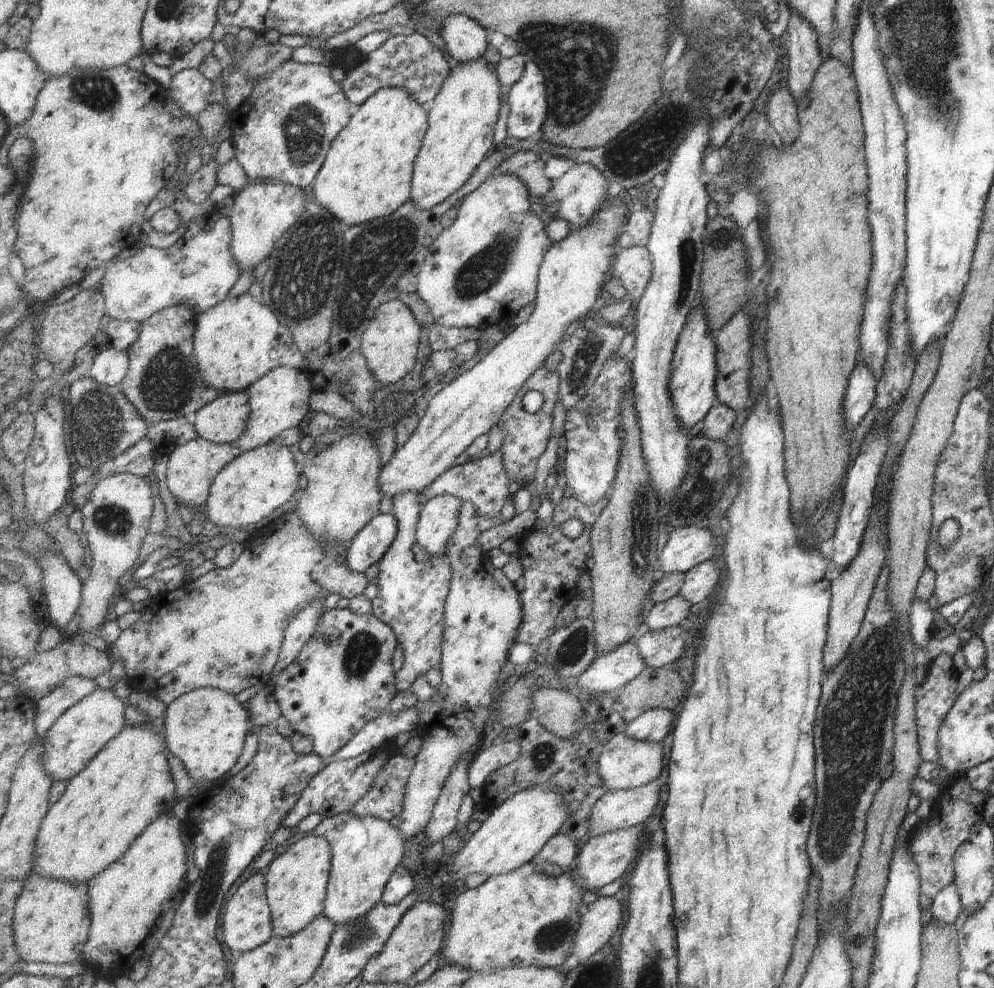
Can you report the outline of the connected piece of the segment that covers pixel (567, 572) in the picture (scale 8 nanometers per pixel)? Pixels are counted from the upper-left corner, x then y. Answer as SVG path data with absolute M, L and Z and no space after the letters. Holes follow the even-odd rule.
M567 486L563 490L563 497L555 507L553 522L546 527L539 527L535 524L528 531L519 536L519 547L516 554L520 557L524 566L523 590L520 592L520 599L524 607L524 622L520 626L520 634L516 638L517 643L531 644L533 648L539 648L543 640L549 640L553 636L555 620L563 606L573 600L581 592L577 588L577 580L581 574L588 571L591 561L589 554L592 554L592 532L601 513L608 507L609 495L598 500L595 504L586 505ZM567 520L581 520L584 529L577 539L571 539L563 534L563 522Z

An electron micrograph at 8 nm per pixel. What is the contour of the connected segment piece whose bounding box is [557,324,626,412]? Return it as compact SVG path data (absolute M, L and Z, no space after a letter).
M602 324L597 326L594 331L581 326L571 333L569 340L561 341L557 350L563 354L563 358L557 371L560 374L561 401L566 412L571 411L581 399L591 392L604 364L613 353L619 350L625 334L624 328L620 324L612 326Z

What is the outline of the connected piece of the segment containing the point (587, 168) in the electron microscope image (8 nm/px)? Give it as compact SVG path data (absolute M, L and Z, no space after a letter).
M575 163L575 166L553 182L552 192L549 201L559 201L559 211L555 217L565 219L568 222L570 230L585 226L590 223L597 211L600 211L604 200L609 196L609 182L604 173L591 163Z

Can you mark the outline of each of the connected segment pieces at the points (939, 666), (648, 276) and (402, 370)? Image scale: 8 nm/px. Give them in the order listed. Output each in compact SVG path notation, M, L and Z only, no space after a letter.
M941 653L933 657L921 684L914 688L914 703L915 703L915 726L918 742L918 753L921 760L924 760L928 766L937 763L938 756L937 750L937 731L939 730L941 721L945 713L950 709L953 704L957 692L955 692L956 679L958 672L953 667L952 656L947 653Z
M646 247L619 248L611 274L617 275L631 298L641 298L652 280L653 259Z
M399 299L389 301L376 310L362 338L362 353L369 370L381 386L393 386L411 374L417 364L421 334L421 326L405 302Z

